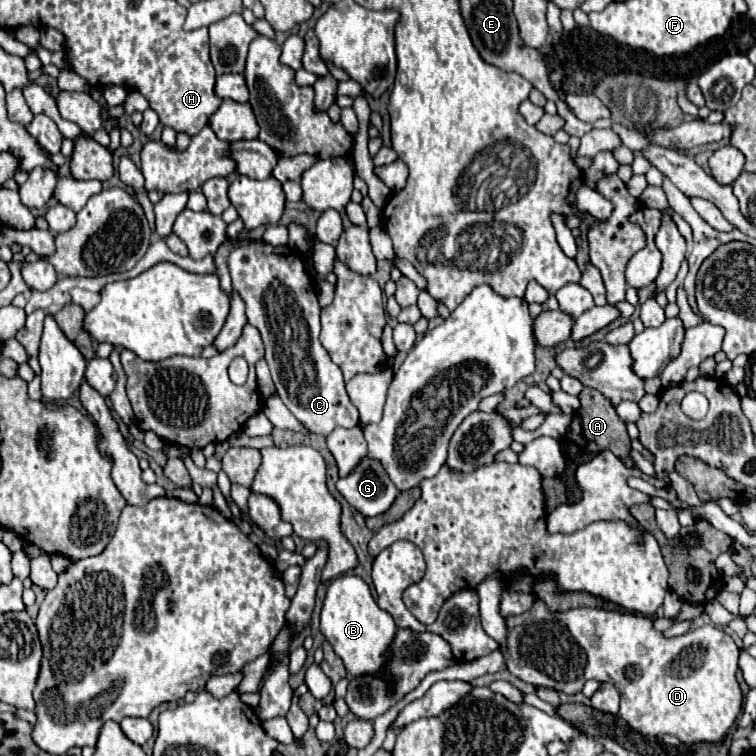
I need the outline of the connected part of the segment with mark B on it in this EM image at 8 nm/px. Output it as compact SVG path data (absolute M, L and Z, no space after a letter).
M342 575L332 581L328 587L324 607L320 613L320 631L332 643L336 655L344 661L350 677L356 675L380 675L380 679L392 683L392 675L388 675L388 647L392 647L392 639L396 637L396 623L392 615L378 607L368 585L356 575Z

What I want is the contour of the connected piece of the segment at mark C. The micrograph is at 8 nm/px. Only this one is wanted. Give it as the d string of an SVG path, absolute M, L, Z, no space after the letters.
M268 243L260 245L246 245L236 247L228 261L232 271L232 287L244 299L248 323L254 325L264 341L266 347L266 361L272 373L272 381L284 405L290 413L308 427L310 433L330 435L336 427L356 427L358 425L358 411L346 395L344 377L336 363L332 363L326 349L320 345L320 305L316 299L316 291L312 287L310 277L306 275L304 263L288 249L288 247L272 247Z

